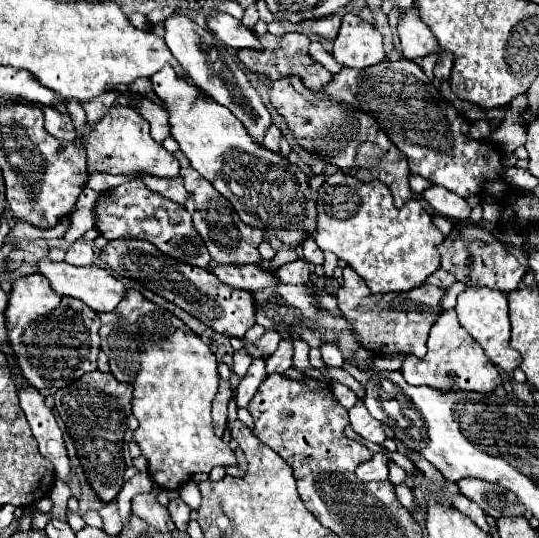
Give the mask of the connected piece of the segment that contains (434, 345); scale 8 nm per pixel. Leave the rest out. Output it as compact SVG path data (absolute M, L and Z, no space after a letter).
M443 311L435 325L431 327L425 357L405 357L401 363L401 375L409 385L429 385L441 389L443 393L493 393L501 385L501 375L497 367L485 357L483 349L473 341L473 337L461 327L455 311Z

